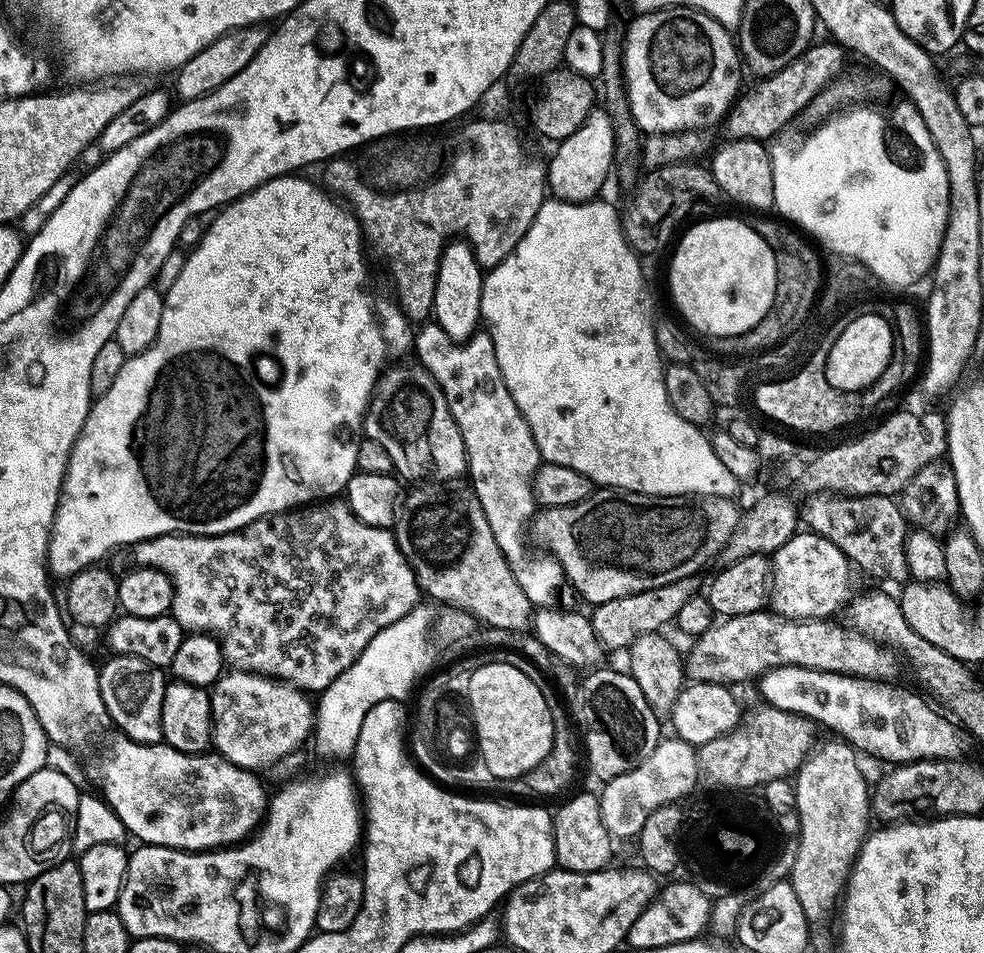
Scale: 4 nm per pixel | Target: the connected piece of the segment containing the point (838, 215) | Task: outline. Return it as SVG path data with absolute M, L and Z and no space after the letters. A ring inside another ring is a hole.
M901 102L889 112L856 107L860 106L849 107L817 123L816 132L810 133L793 152L780 148L771 153L774 208L785 216L785 221L793 220L788 222L797 229L805 228L800 230L813 241L821 240L830 251L836 252L832 254L864 265L881 285L904 288L914 283L925 268L927 271L932 253L944 234L950 207L946 166L914 105Z

